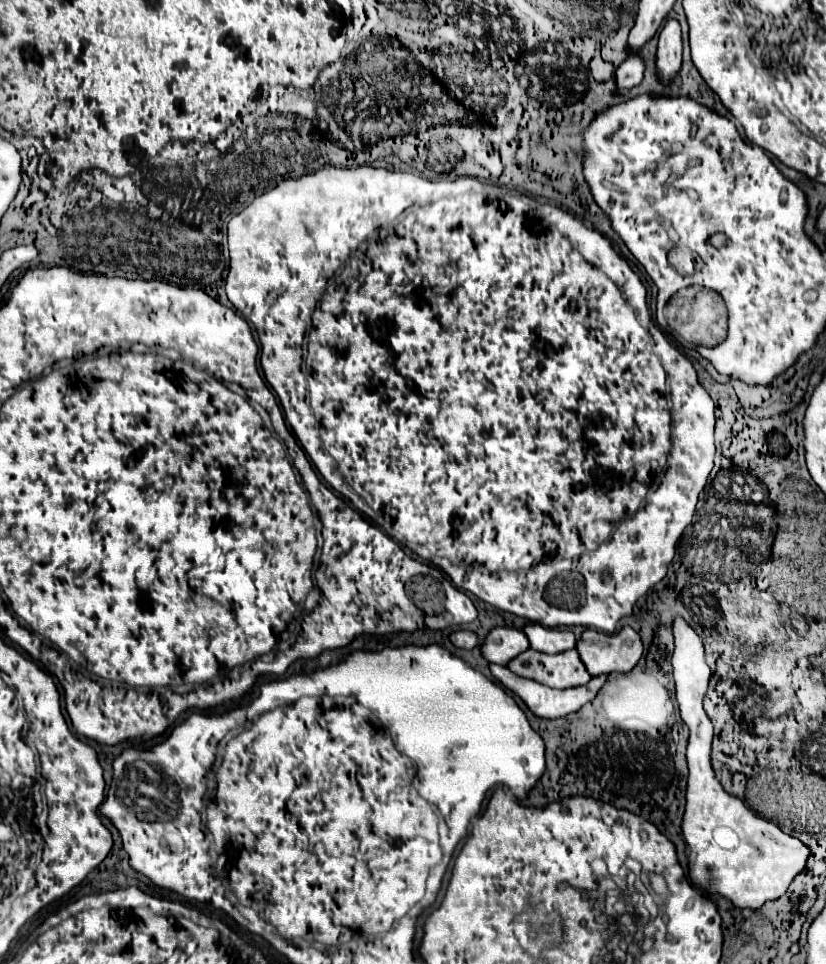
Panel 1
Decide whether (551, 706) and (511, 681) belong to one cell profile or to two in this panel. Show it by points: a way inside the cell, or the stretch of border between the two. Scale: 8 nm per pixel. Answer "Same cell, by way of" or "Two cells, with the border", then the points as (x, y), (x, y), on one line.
Same cell, by way of (543, 694)

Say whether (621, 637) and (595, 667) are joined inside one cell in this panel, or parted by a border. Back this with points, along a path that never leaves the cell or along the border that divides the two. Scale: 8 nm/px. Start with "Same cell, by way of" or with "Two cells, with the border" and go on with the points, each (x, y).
Same cell, by way of (612, 655)

